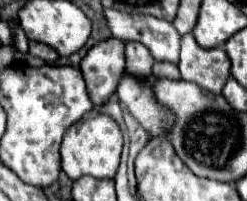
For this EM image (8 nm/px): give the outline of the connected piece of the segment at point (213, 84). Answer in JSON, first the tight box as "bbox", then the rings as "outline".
{"bbox":[177,34,231,94],"outline":[[[185,34],[181,38],[181,58],[177,68],[183,80],[191,80],[211,94],[221,94],[229,78],[231,62],[223,48],[205,50],[195,42],[193,34]]]}

